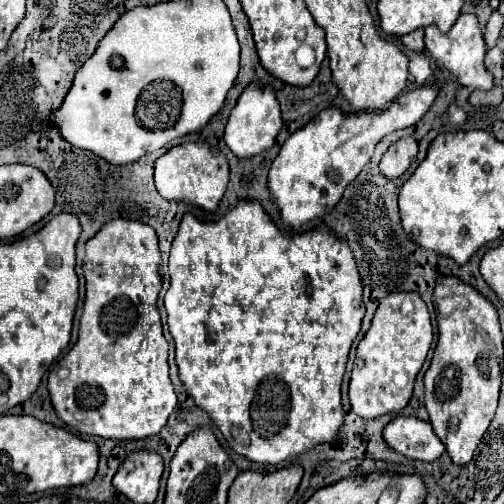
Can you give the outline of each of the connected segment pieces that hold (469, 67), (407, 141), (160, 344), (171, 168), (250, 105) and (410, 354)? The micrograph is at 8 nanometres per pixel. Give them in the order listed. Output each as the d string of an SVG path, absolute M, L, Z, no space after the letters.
M462 14L456 24L450 28L450 32L442 34L440 30L428 26L424 30L424 44L428 50L428 56L436 60L438 66L448 70L460 86L470 90L490 90L492 88L492 74L484 68L484 54L486 46L482 40L482 30L478 26L478 18L472 14Z
M400 138L382 156L380 174L384 178L402 176L410 168L410 164L416 160L416 154L418 154L418 142L414 138Z
M110 220L86 242L86 302L78 340L48 376L48 392L56 414L82 434L114 440L142 440L156 436L176 408L174 386L168 378L168 342L162 336L156 306L162 288L160 268L158 236L154 228L138 220Z
M186 142L170 148L156 160L154 182L160 196L168 202L186 202L204 212L216 212L228 188L228 162L222 152L206 142Z
M250 84L238 98L238 104L230 112L226 130L224 130L224 142L232 150L234 156L238 158L252 158L256 154L268 152L274 142L278 132L282 130L282 118L280 118L280 106L274 96L274 92L266 86L260 88L256 84Z
M396 292L380 300L372 324L356 348L348 392L352 410L362 418L378 418L404 410L412 396L416 374L420 372L430 350L432 336L430 314L420 294Z

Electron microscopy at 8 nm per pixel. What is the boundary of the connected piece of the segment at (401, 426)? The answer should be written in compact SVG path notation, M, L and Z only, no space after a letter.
M396 416L384 428L384 440L392 450L410 460L434 462L444 452L444 442L436 438L432 426L412 416Z

